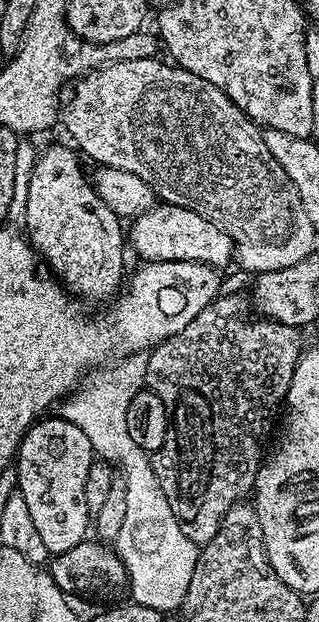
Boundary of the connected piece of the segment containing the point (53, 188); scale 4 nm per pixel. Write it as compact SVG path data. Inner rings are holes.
M52 145L39 150L30 171L22 225L29 245L71 296L85 302L108 303L121 292L126 281L126 229L120 226L122 219L96 196L89 174L84 174L80 166L77 150L68 145Z

